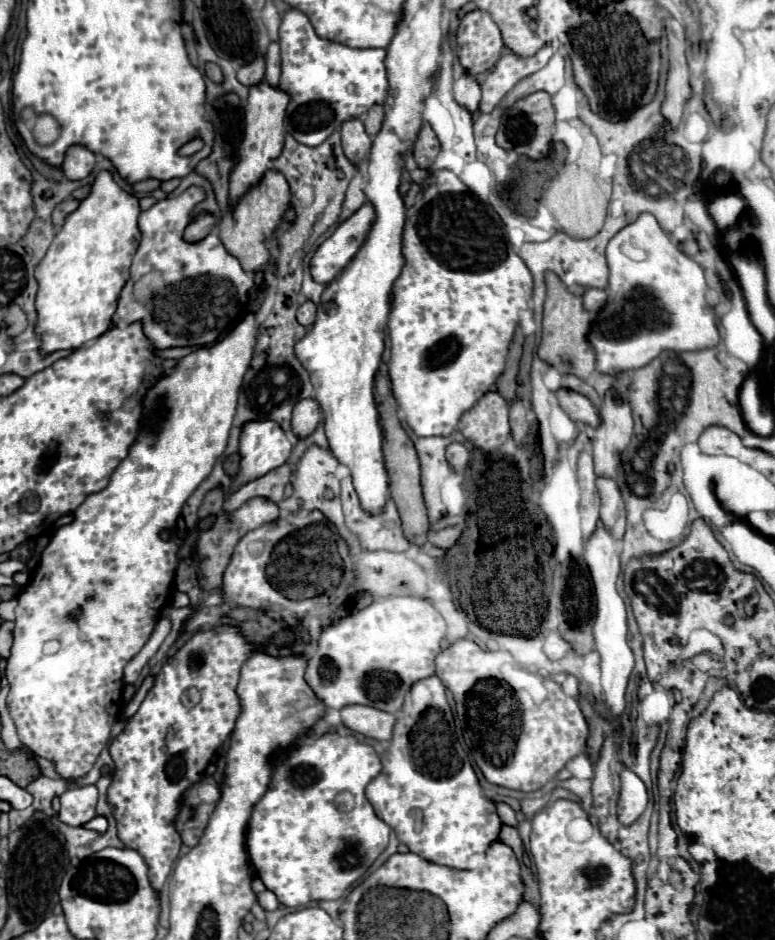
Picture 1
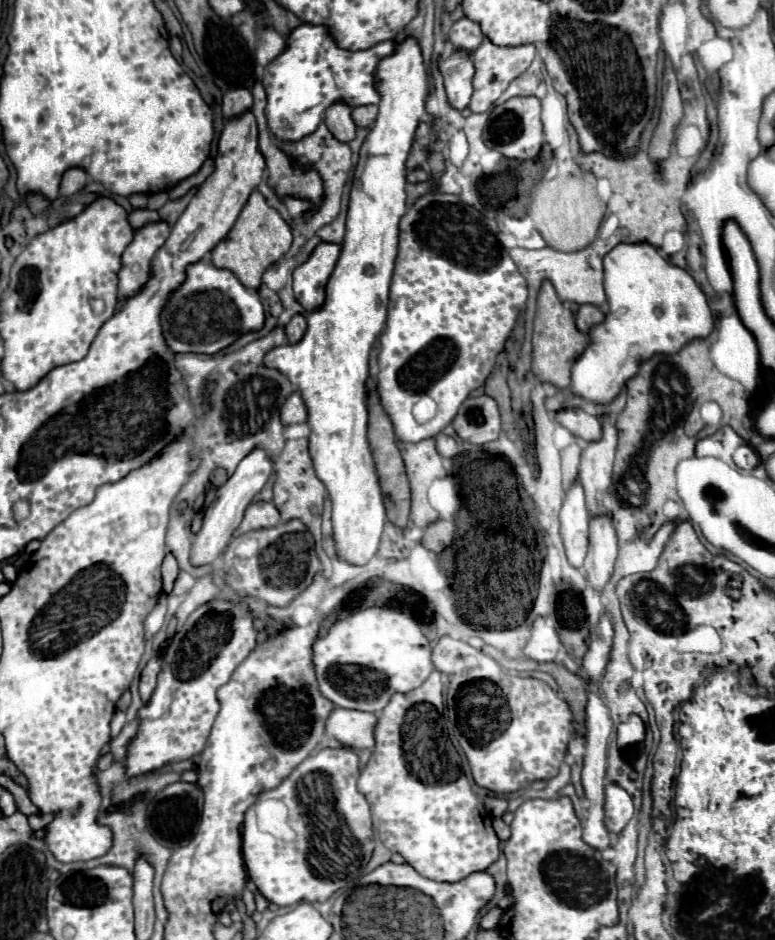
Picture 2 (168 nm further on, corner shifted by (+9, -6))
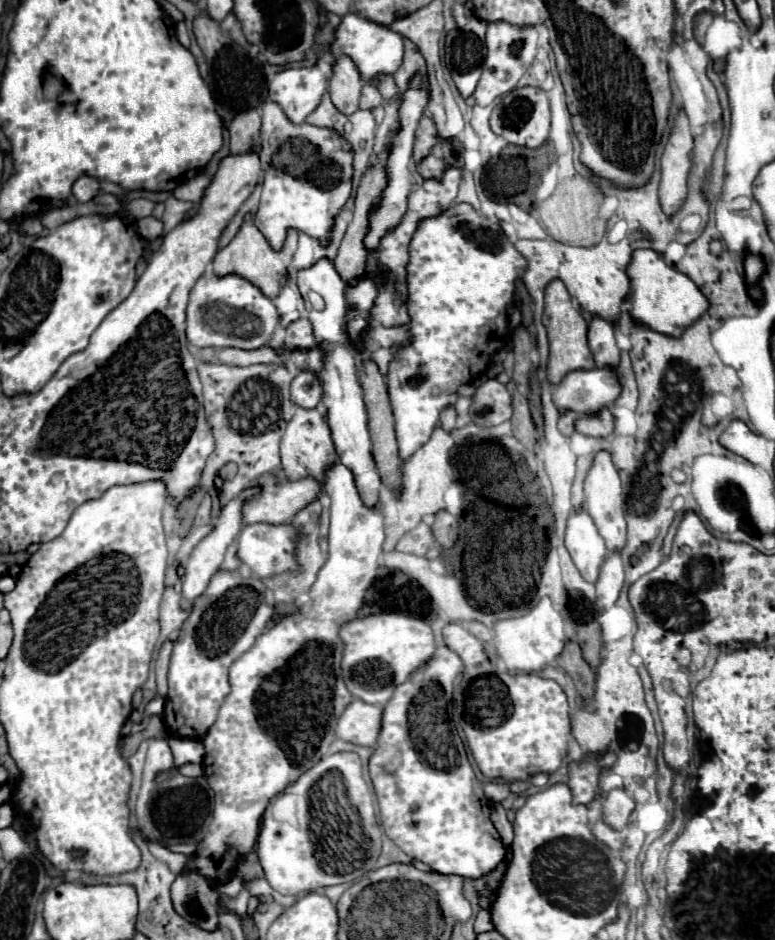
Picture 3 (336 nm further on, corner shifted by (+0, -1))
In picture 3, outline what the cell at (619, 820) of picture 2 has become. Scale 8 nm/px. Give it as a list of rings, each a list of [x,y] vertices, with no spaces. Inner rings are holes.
[[[613,789],[609,791],[609,797],[605,795],[603,799],[601,819],[613,829],[623,829],[633,809],[635,809],[635,801],[631,799],[631,795],[625,789]]]

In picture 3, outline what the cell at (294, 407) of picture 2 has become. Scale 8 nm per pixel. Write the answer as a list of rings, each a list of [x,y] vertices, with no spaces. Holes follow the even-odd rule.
[[[301,371],[291,383],[291,399],[299,407],[313,409],[321,401],[321,381],[313,371]]]

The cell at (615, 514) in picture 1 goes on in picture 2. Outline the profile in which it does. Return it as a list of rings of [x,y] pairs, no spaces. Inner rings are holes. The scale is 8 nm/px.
[[[600,514],[590,518],[590,548],[584,562],[584,570],[588,574],[588,582],[602,590],[614,570],[618,538],[612,526],[610,516]]]

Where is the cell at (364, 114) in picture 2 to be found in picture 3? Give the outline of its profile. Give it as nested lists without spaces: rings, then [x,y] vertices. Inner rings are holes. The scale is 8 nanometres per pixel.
[[[365,83],[363,85],[363,91],[361,91],[361,101],[359,101],[359,109],[373,109],[377,105],[381,105],[383,99],[381,99],[381,93],[371,85],[371,83]]]

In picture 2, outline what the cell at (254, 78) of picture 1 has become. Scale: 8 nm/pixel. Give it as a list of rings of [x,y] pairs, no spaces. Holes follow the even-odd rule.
[[[232,88],[224,94],[222,100],[222,112],[226,118],[240,116],[242,112],[252,108],[252,94],[248,88]]]

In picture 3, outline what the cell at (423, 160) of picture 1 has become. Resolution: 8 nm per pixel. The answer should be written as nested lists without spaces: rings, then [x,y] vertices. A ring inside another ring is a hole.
[[[421,117],[417,133],[415,133],[415,143],[413,143],[413,159],[419,163],[423,157],[431,153],[431,149],[437,145],[437,127],[431,117]]]

